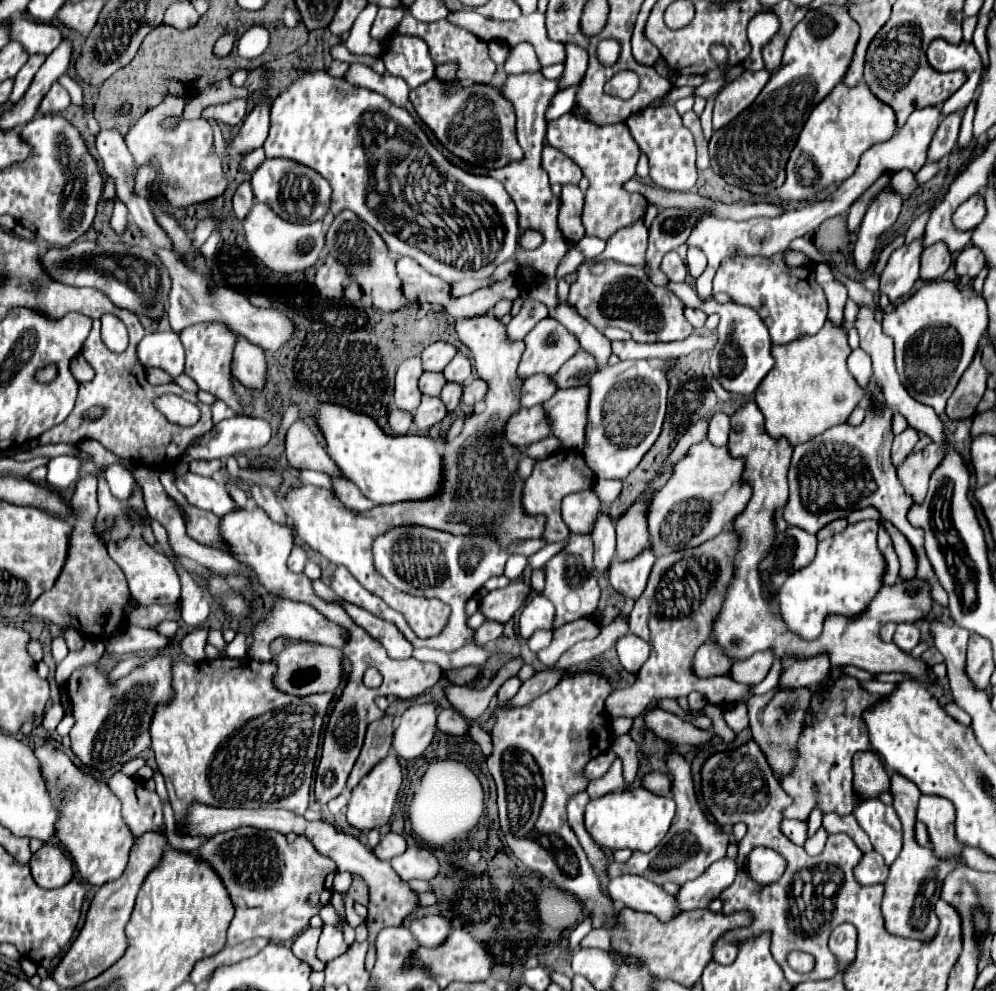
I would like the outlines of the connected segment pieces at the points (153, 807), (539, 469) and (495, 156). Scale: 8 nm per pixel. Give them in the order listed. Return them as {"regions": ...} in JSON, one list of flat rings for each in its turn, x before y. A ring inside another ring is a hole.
{"regions":[[[116,772,108,778,108,788,122,802,122,816,134,838,140,838,146,832,162,832,166,834,164,814,162,814,162,798,158,792,148,790,140,780]],[[560,450,552,454,550,458,536,462,532,474,526,478,522,504,526,506,528,514,546,514,548,518,546,532,544,532,546,542,560,542,570,536,570,530,560,516,560,502,564,496,578,490,586,490,586,486,592,486,592,484,594,484,594,472,586,466,582,454,576,450]],[[436,76,422,86,410,90,410,102,422,122,436,134,436,138,456,156,470,164,484,164,488,168,504,166,512,160,522,160,524,150,516,140,516,112,504,94,492,84,470,80,444,82]]]}

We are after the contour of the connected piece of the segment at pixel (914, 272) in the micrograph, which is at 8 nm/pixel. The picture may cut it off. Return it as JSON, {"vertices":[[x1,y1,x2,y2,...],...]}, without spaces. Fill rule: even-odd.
{"vertices":[[916,238,910,244,900,246,892,252,886,268,880,274,880,292,884,292,890,302,904,298,914,288,920,276,920,256,924,250,924,238]]}

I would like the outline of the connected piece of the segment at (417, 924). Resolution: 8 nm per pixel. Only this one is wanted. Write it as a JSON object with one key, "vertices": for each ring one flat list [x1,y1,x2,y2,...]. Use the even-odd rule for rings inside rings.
{"vertices":[[438,914,416,918,416,920,412,920,412,924,408,928,420,946,438,946,444,942,446,934,450,932,448,920]]}

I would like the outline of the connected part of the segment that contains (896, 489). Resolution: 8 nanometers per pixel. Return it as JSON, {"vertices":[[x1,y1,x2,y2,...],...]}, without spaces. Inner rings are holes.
{"vertices":[[868,388,866,418,860,426,852,426,844,422,818,434,816,438,804,444,798,444,792,454,792,464,788,472,790,496,782,508,782,516,788,524,804,528,810,534,816,534,828,522,836,518,846,518,850,510,876,506,882,520,894,524,914,546,918,554,916,576,926,578,928,582,934,582,934,600,946,606,946,592,934,578,934,570,922,550,922,530,910,526,906,518,908,508,912,506,912,496,904,490,902,482,898,480,896,468,890,460,890,448,894,440,892,414,894,412,886,404,874,400,874,390]]}

